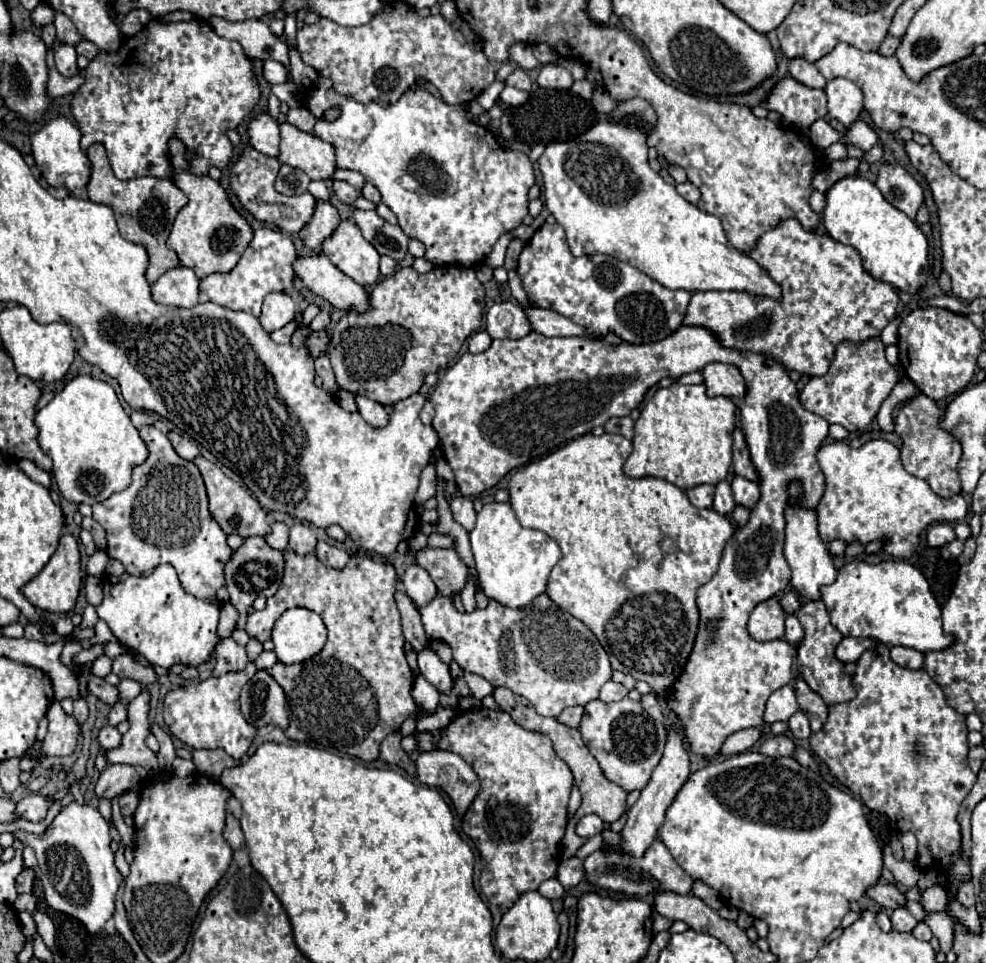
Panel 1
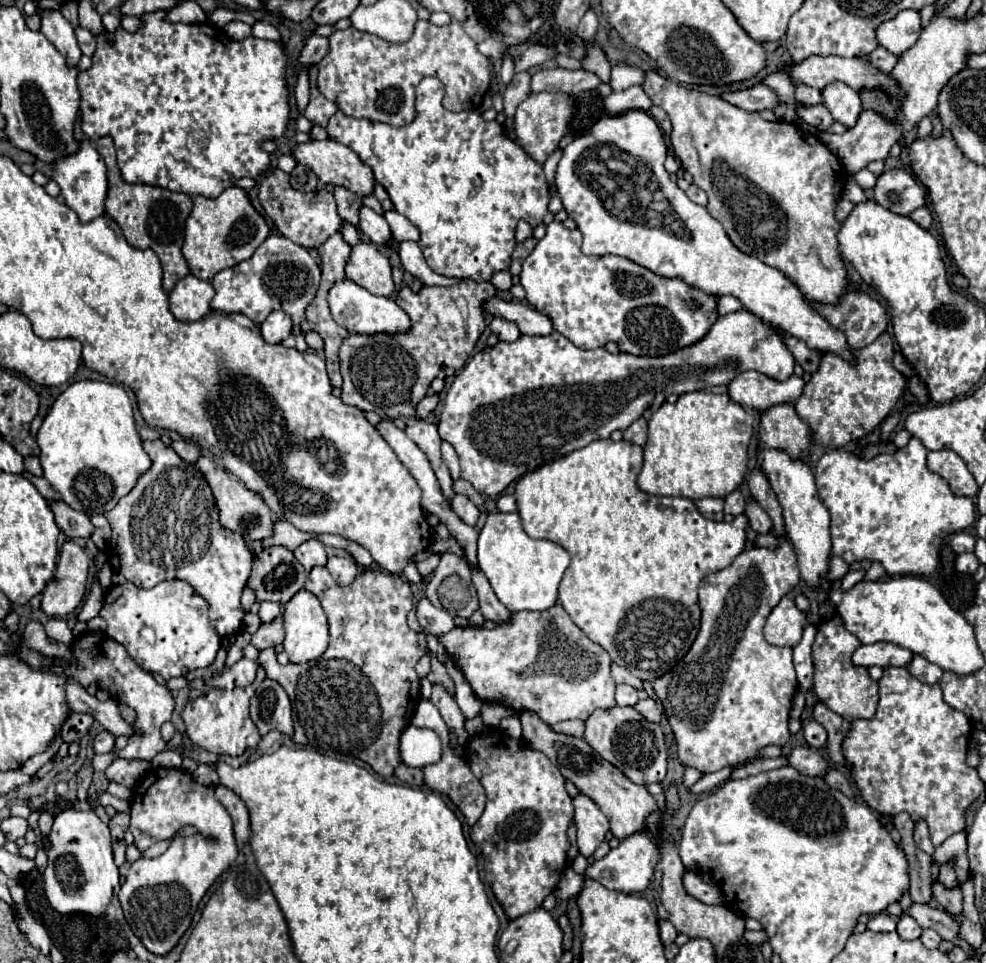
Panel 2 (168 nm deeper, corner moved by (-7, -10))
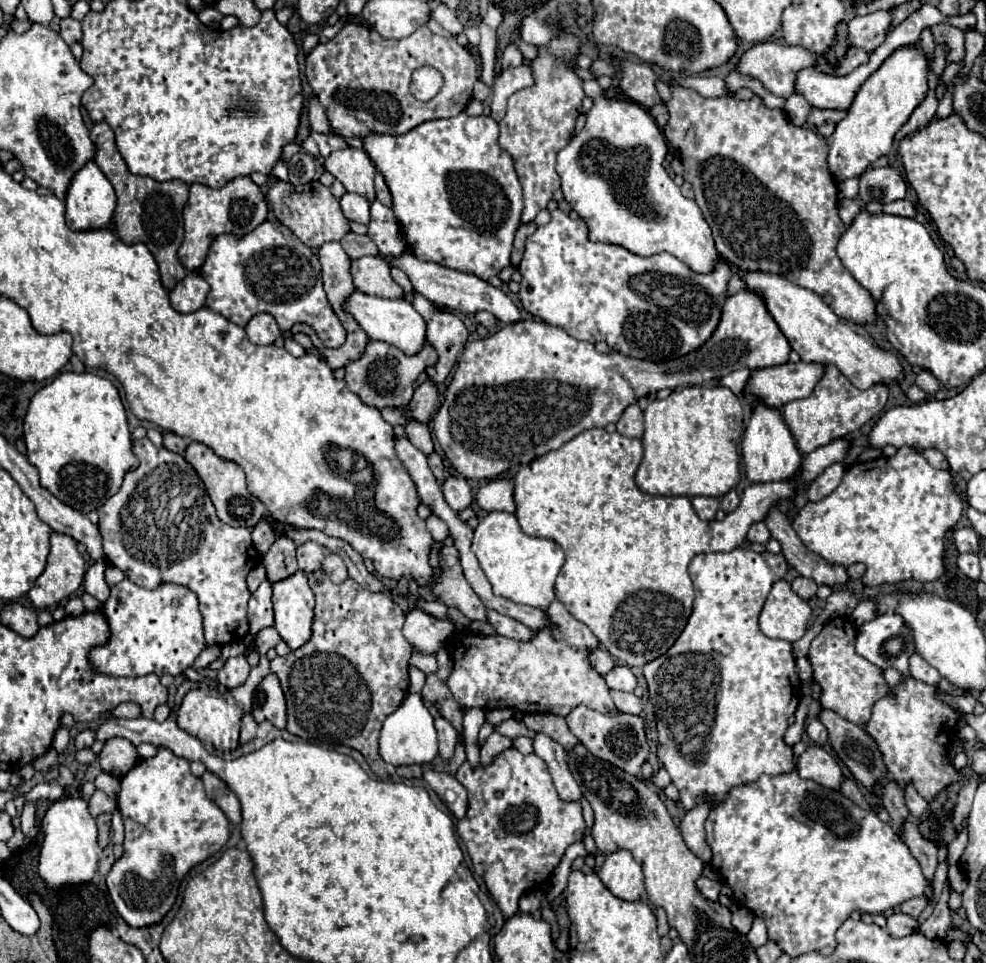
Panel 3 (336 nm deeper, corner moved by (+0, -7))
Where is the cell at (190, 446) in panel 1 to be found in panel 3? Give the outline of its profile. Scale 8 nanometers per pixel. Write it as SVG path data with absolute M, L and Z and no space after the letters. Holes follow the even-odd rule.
M163 433L163 445L165 445L169 451L173 451L173 453L183 453L189 443L191 443L191 439L185 439L185 437L181 437L181 435Z

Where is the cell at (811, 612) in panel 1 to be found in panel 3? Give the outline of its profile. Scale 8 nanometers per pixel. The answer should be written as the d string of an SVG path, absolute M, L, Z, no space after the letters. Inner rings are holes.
M831 619L825 623L823 631L811 641L809 657L815 671L815 681L823 689L819 703L855 725L865 725L871 719L873 703L887 695L889 685L883 677L881 667L869 663L865 657L855 653L855 637L855 625L849 619Z

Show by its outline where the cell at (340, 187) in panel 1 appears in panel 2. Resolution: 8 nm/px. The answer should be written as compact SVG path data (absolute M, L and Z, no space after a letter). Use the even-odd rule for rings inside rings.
M336 186L334 188L334 198L336 198L336 204L338 204L338 214L344 220L348 220L350 224L358 226L358 214L360 214L360 208L362 208L362 196L350 192L348 188Z

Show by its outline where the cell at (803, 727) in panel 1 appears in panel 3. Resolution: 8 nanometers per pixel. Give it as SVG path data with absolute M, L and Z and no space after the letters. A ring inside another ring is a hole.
M813 719L807 723L807 735L815 745L825 745L827 743L827 729L819 719Z

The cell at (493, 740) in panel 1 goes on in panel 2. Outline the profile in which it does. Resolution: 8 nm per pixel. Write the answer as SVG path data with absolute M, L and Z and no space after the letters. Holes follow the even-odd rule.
M488 732L488 734L478 734L478 736L474 736L472 738L472 750L466 750L468 752L468 766L470 766L470 770L474 772L474 776L480 780L480 784L484 786L484 790L486 790L486 810L484 810L484 814L480 816L480 820L474 824L474 828L472 828L472 842L476 844L476 846L480 846L480 852L482 852L482 856L484 856L484 880L486 880L486 884L490 886L490 890L492 890L492 894L496 896L496 900L500 902L500 906L504 908L504 912L508 914L508 918L518 918L518 916L522 916L522 914L526 914L526 912L532 912L532 910L538 910L540 906L542 906L542 902L544 902L544 898L548 896L548 894L552 894L554 892L554 888L556 888L556 884L558 884L558 880L560 880L560 874L564 872L564 868L566 868L566 852L568 852L568 848L570 848L570 842L568 842L568 836L566 836L566 828L568 828L568 824L570 824L570 820L572 820L572 816L574 816L574 810L572 810L572 798L568 796L568 792L566 792L566 778L560 774L560 770L542 754L542 752L538 752L538 750L532 750L532 748L526 748L526 744L522 742L522 740L516 740L516 738L510 738L510 736L506 736L504 732Z

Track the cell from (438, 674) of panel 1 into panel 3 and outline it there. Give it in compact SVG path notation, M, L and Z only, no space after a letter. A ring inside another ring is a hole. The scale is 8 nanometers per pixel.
M443 717L435 719L435 729L437 729L437 739L439 739L439 757L445 761L451 761L459 735L457 735L455 727Z

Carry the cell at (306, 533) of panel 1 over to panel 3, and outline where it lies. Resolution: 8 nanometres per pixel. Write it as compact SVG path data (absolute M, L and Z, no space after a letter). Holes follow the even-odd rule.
M307 541L297 547L297 563L299 563L301 571L305 571L305 573L319 571L321 561L323 561L323 547L321 545Z

